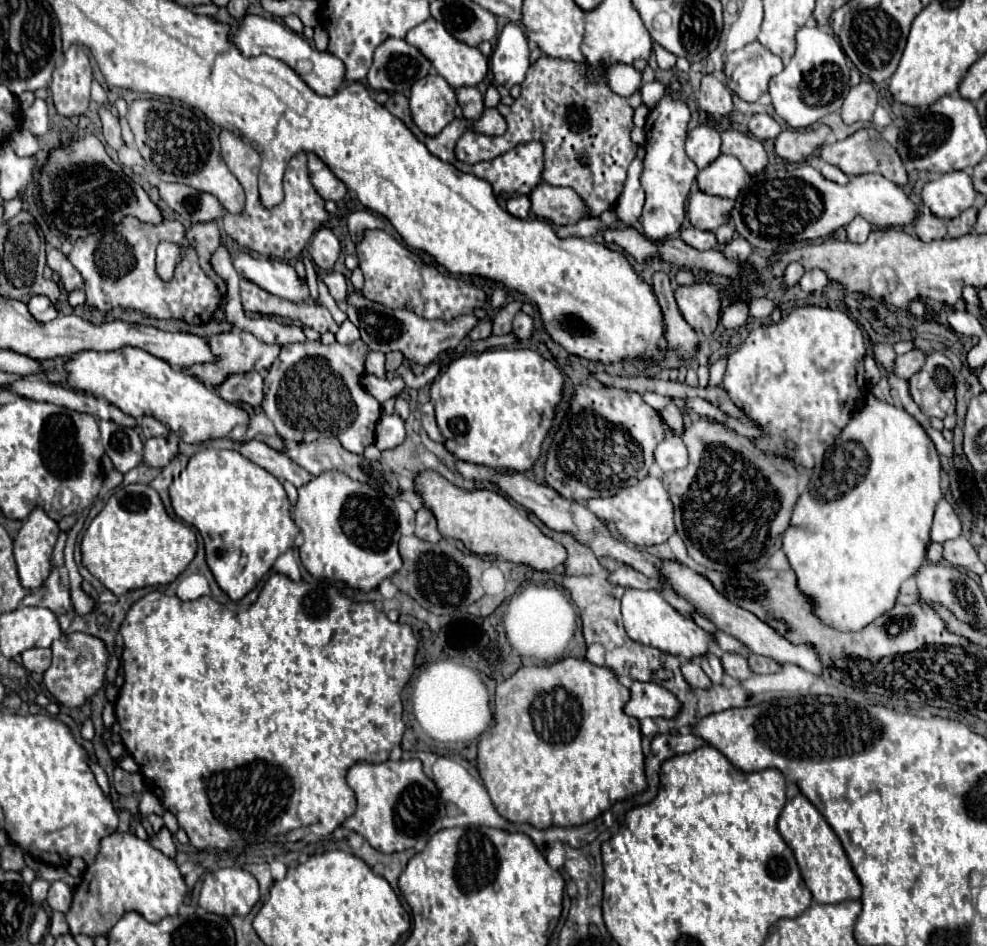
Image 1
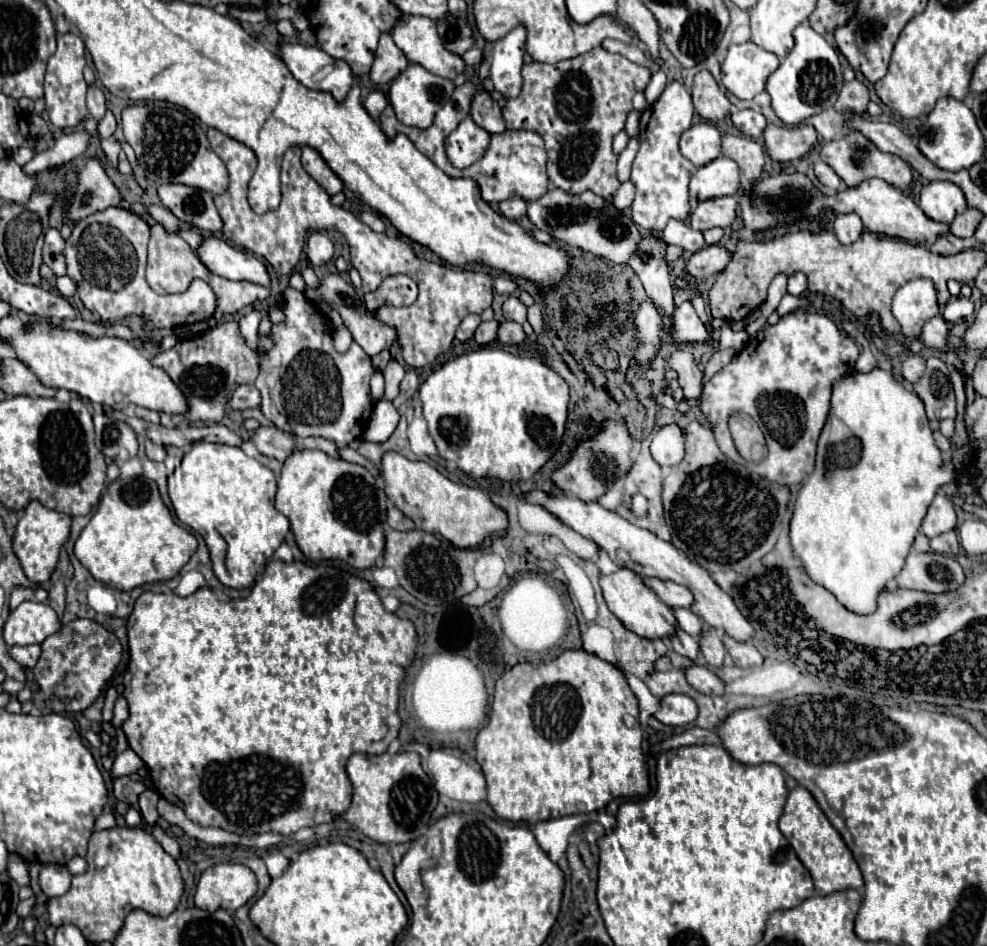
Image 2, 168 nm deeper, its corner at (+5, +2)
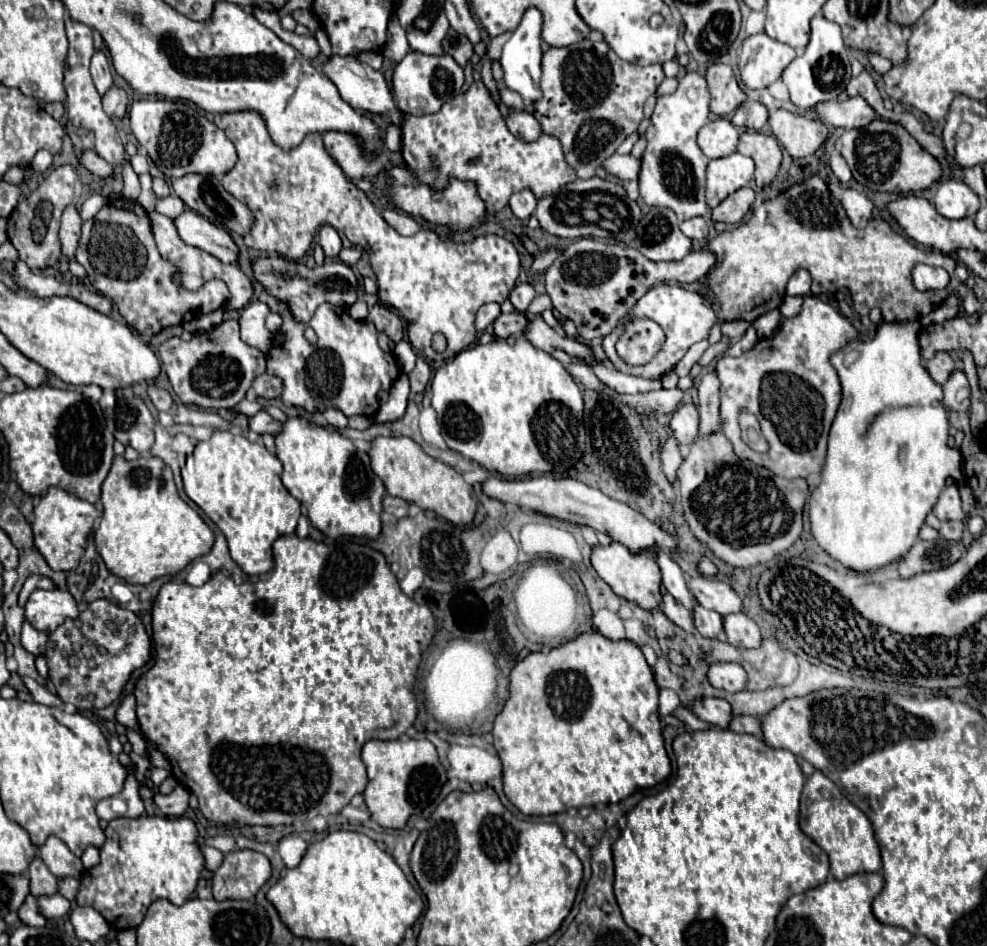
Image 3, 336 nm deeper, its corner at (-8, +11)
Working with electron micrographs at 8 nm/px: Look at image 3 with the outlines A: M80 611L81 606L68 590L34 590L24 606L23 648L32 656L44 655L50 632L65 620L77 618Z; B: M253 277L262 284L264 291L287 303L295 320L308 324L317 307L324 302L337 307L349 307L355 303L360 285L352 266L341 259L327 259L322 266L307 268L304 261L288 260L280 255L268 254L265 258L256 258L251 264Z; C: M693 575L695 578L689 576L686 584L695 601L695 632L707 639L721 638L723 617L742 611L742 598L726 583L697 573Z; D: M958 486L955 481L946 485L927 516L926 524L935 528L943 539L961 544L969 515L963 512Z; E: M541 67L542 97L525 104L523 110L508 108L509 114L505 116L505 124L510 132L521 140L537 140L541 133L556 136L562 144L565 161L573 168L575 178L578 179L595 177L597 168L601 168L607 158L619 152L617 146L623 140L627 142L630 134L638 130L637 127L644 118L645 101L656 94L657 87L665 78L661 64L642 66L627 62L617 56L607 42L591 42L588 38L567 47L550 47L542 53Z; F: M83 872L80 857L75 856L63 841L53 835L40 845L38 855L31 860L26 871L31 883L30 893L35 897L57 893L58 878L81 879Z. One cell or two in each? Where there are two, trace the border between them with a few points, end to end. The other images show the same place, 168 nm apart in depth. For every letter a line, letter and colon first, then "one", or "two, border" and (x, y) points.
A: two, border (24, 621), (36, 628), (47, 635)
B: one
C: two, border (695, 602), (702, 607), (715, 609), (723, 616)
D: two, border (932, 513), (941, 520), (962, 520), (964, 522)
E: two, border (524, 108), (538, 121), (542, 132)
F: two, border (38, 855), (46, 867), (57, 878)

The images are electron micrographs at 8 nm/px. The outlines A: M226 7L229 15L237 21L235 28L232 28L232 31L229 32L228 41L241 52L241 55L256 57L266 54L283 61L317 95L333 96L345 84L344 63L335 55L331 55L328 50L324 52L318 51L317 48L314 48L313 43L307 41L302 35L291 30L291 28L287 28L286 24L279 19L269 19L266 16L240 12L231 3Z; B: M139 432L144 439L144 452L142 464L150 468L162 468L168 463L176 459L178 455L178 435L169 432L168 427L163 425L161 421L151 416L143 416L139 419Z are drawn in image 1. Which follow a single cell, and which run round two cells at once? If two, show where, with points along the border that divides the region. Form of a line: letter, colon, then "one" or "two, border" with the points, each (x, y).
A: one
B: two, border (169, 432), (165, 437), (151, 436), (144, 439)

